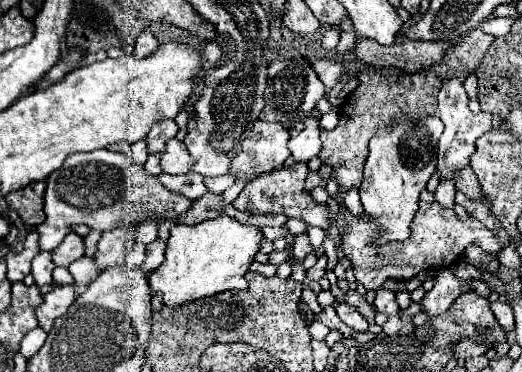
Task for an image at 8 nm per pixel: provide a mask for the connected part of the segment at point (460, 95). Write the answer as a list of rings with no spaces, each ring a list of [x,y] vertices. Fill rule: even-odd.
[[[450,78],[442,84],[438,92],[438,116],[444,122],[444,132],[438,140],[438,170],[442,178],[452,178],[456,168],[464,168],[470,162],[470,154],[474,152],[476,140],[492,128],[490,113],[472,114],[468,108],[468,96],[464,90],[464,82],[460,78]]]

